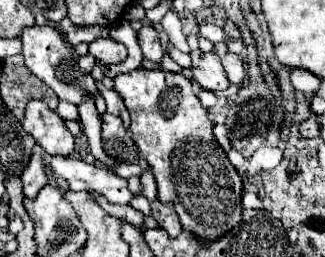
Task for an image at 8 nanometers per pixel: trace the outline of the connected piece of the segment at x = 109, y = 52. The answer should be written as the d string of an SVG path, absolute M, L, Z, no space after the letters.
M98 38L98 40L90 42L88 50L102 64L120 64L128 56L126 46L112 38Z

